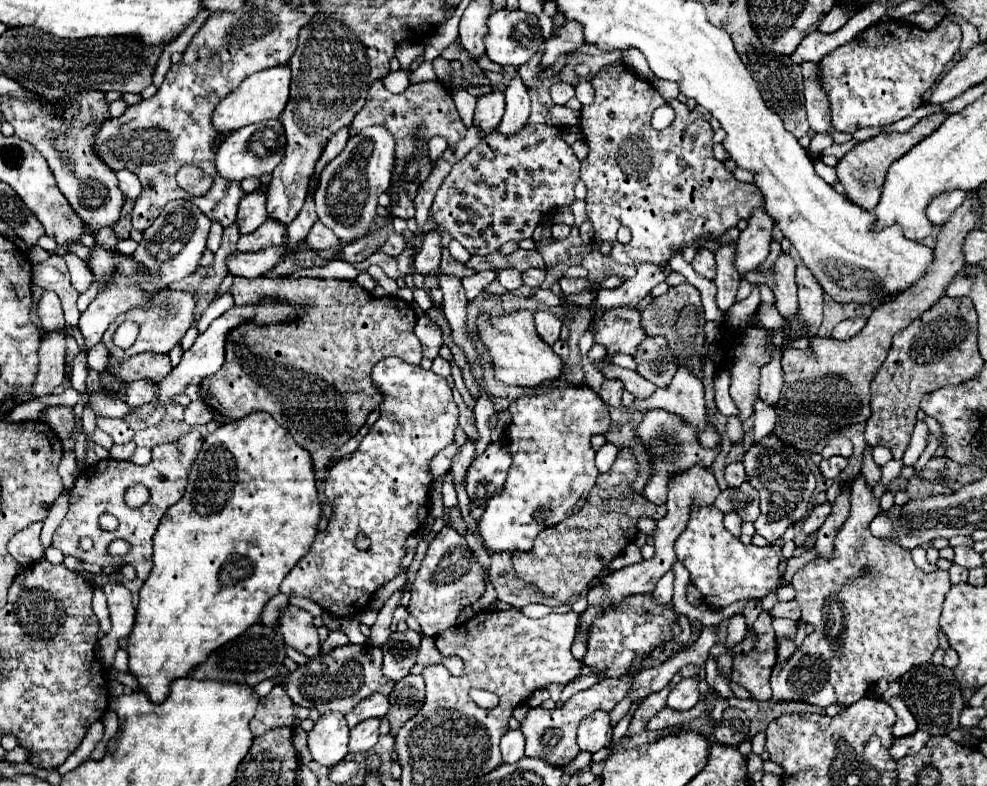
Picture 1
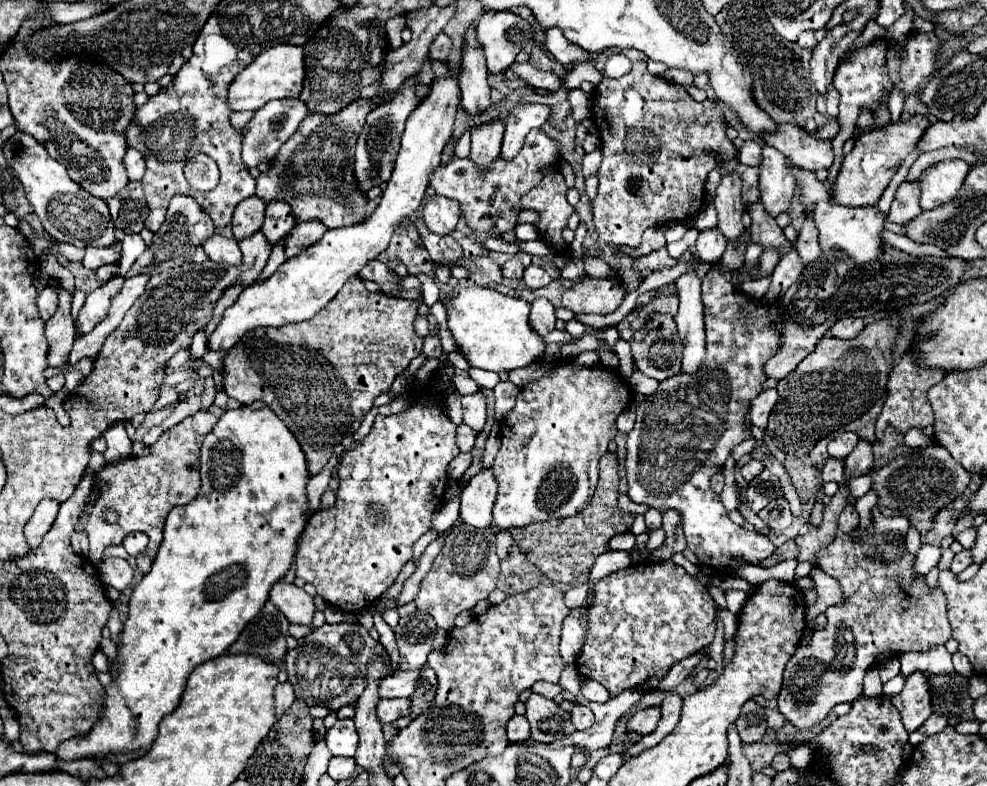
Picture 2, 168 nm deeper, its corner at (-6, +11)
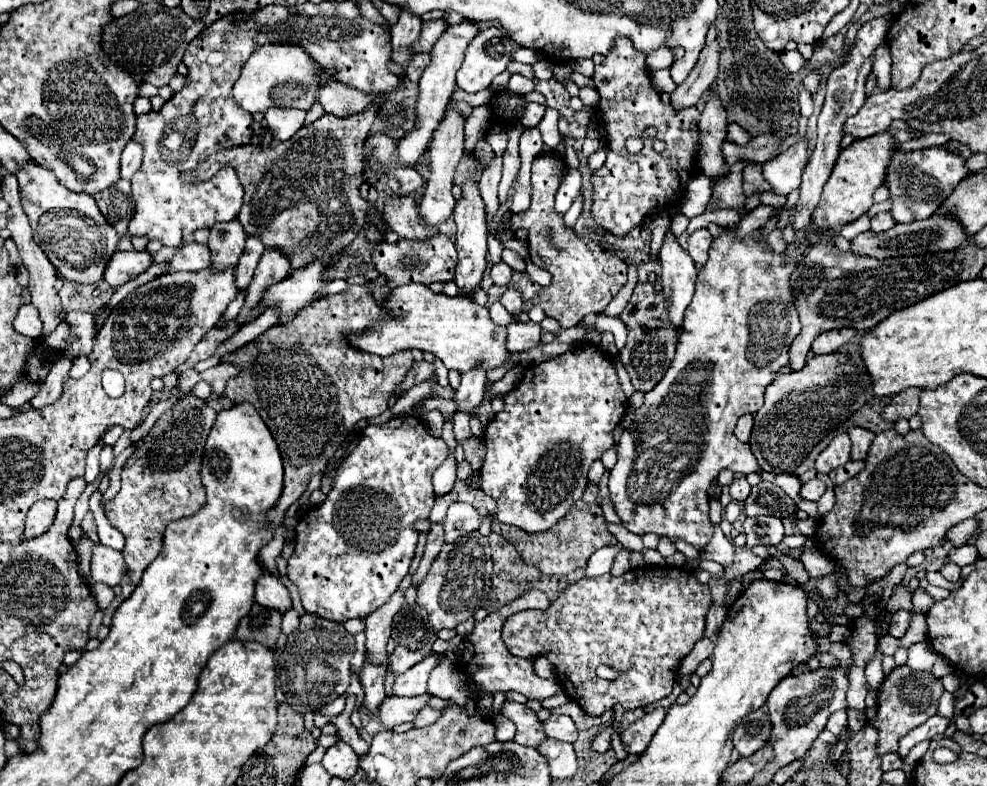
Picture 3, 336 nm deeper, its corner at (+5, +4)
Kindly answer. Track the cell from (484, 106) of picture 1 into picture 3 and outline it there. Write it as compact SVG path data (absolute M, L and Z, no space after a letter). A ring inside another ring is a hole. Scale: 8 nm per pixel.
M469 180L463 186L463 198L457 202L453 218L457 222L457 240L455 246L459 250L459 262L457 262L457 274L455 274L455 284L459 286L461 294L465 298L473 296L473 290L479 288L481 280L483 280L483 272L485 272L485 254L487 254L487 222L485 222L485 206L483 206L483 198L479 194L479 188L473 180Z

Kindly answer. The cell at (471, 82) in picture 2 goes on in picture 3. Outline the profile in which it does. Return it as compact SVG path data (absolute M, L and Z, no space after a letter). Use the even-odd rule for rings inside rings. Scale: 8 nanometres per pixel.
M447 110L447 116L441 120L439 128L433 134L433 144L429 144L431 176L427 178L427 188L421 200L421 216L425 218L427 224L433 224L433 226L447 220L455 208L455 198L451 194L451 188L453 188L455 168L463 156L463 124L465 124L465 118L461 118L457 110Z

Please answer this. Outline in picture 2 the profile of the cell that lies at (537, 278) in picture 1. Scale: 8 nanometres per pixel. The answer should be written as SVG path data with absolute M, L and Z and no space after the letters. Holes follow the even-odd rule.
M530 265L530 267L526 267L526 271L524 271L524 281L526 281L526 285L528 285L530 289L538 289L538 287L548 285L548 283L550 283L550 277L548 277L548 273L546 273L542 267Z

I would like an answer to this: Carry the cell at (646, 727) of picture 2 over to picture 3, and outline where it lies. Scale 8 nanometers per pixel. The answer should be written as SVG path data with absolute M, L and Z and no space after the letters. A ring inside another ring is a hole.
M605 726L601 732L595 734L595 738L591 742L591 748L595 752L605 752L605 750L611 748L611 728L609 726Z

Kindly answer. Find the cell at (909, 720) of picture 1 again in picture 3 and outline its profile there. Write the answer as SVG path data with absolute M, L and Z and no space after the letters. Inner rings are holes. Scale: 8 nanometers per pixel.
M897 666L883 680L877 690L877 714L871 720L871 726L879 732L877 754L885 756L889 752L897 752L899 740L913 728L921 726L927 718L937 714L937 704L943 694L943 684L929 672L913 672L909 666Z

